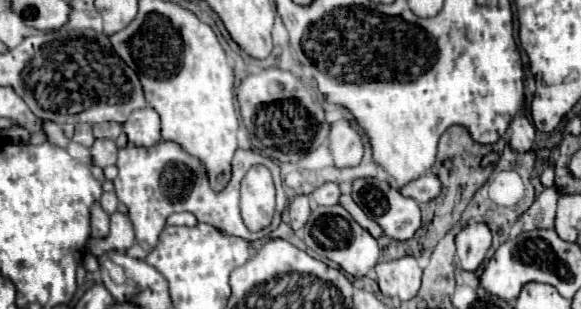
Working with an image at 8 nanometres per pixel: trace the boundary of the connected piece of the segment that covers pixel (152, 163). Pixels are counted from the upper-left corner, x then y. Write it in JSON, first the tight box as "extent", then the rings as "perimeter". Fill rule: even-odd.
{"extent":[114,142,286,252],"perimeter":[[[158,142],[156,146],[150,146],[150,148],[144,148],[144,146],[138,148],[138,146],[130,144],[122,150],[118,150],[116,166],[118,166],[118,176],[114,180],[116,196],[128,208],[128,216],[134,222],[134,230],[136,230],[136,242],[146,252],[152,252],[152,246],[156,246],[156,242],[160,242],[160,234],[166,226],[166,218],[174,212],[184,212],[184,210],[192,212],[198,218],[198,222],[216,226],[218,230],[224,230],[224,234],[232,234],[232,236],[252,242],[252,240],[268,236],[274,228],[278,228],[280,214],[286,206],[286,196],[282,190],[278,164],[254,150],[238,150],[236,152],[236,156],[232,160],[232,178],[220,194],[214,194],[208,188],[208,176],[206,176],[204,166],[200,164],[200,160],[186,154],[174,142]],[[256,164],[264,164],[264,166],[272,168],[272,176],[274,176],[274,182],[278,188],[278,206],[276,206],[274,220],[268,228],[264,228],[260,232],[250,232],[244,226],[242,216],[240,216],[240,182],[242,182],[244,174],[250,170],[250,166],[256,166]]]}

